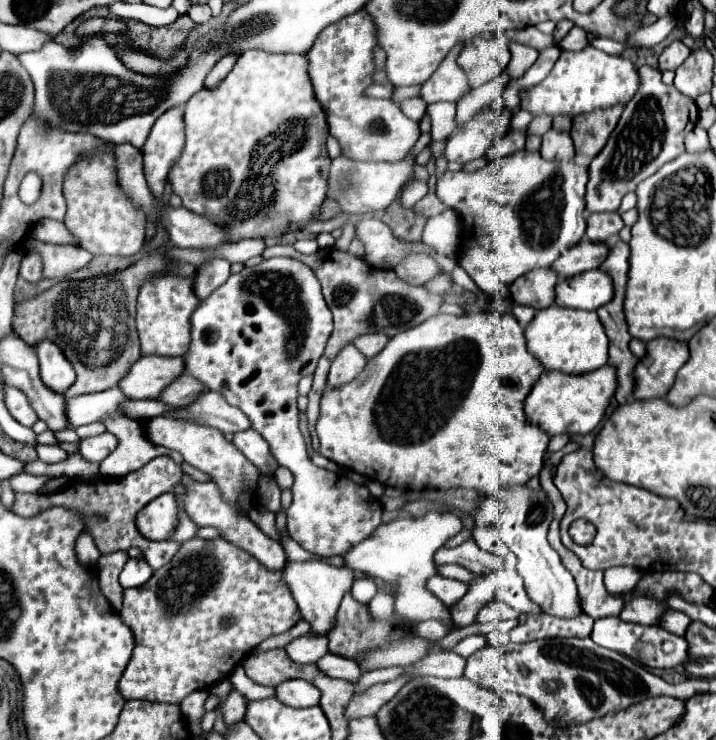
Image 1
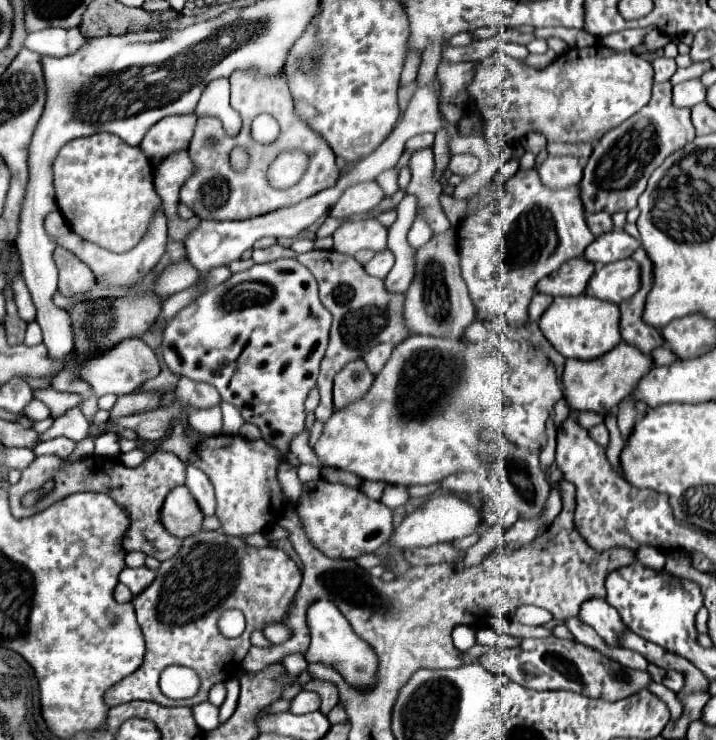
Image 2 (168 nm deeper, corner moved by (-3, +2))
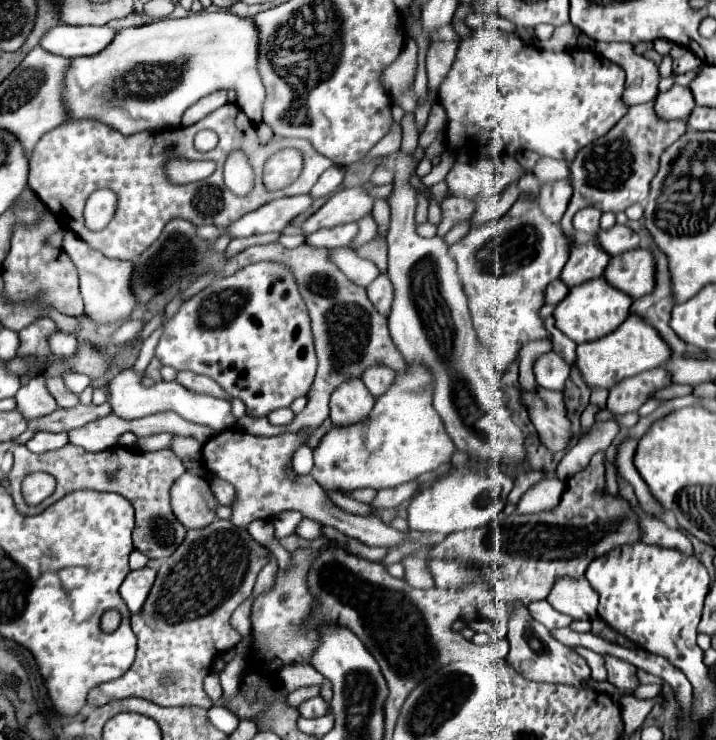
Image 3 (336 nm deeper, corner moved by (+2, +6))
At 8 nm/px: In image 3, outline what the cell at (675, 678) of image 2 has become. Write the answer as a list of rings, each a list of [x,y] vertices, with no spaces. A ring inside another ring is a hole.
[[[646,684],[646,686],[640,686],[634,692],[634,696],[638,696],[638,698],[656,698],[660,692],[662,692],[662,684]]]

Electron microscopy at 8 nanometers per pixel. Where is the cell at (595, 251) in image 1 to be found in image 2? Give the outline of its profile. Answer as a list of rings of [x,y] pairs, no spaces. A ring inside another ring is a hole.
[[[613,230],[603,236],[597,236],[597,240],[591,244],[591,248],[587,248],[583,258],[591,260],[597,266],[605,266],[609,262],[629,258],[639,246],[641,242],[637,238],[629,236],[627,232]]]

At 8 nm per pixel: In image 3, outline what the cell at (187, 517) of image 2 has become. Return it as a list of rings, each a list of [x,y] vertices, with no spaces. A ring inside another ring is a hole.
[[[190,472],[180,476],[170,488],[170,504],[176,520],[186,528],[204,528],[216,520],[216,498],[210,484]]]

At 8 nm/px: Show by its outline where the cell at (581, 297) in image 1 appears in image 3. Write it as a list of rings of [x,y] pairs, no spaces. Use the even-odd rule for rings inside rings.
[[[644,248],[612,256],[604,280],[632,298],[642,298],[654,290],[654,256]]]

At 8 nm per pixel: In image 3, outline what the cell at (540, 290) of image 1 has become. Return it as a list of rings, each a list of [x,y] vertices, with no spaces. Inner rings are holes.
[[[590,240],[586,244],[574,244],[566,268],[562,268],[560,272],[560,280],[568,288],[584,284],[588,280],[596,280],[602,276],[608,260],[610,256],[604,250],[600,250],[596,240]]]

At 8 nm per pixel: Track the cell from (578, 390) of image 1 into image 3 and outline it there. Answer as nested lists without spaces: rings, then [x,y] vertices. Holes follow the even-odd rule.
[[[628,316],[628,320],[618,326],[612,334],[580,344],[576,348],[576,368],[588,388],[606,388],[610,390],[616,386],[620,380],[636,376],[646,370],[654,370],[670,360],[672,352],[666,346],[666,342],[658,336],[654,328],[650,328],[642,318],[638,316]]]

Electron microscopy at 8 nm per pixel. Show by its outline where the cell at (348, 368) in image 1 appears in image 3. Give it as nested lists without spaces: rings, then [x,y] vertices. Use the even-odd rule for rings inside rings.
[[[362,378],[346,380],[332,392],[330,398],[330,418],[334,424],[354,424],[366,418],[374,406],[374,396],[362,384]]]

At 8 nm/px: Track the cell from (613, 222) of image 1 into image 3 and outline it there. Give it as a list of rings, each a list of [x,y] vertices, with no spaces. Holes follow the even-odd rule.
[[[584,208],[582,212],[576,212],[572,220],[574,230],[588,236],[596,236],[600,232],[600,216],[602,212],[598,212],[598,208]]]

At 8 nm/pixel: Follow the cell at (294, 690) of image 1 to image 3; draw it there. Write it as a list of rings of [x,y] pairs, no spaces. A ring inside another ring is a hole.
[[[318,696],[318,698],[310,698],[306,702],[302,702],[298,706],[298,712],[300,716],[304,718],[316,718],[316,716],[324,716],[328,712],[328,704]]]

